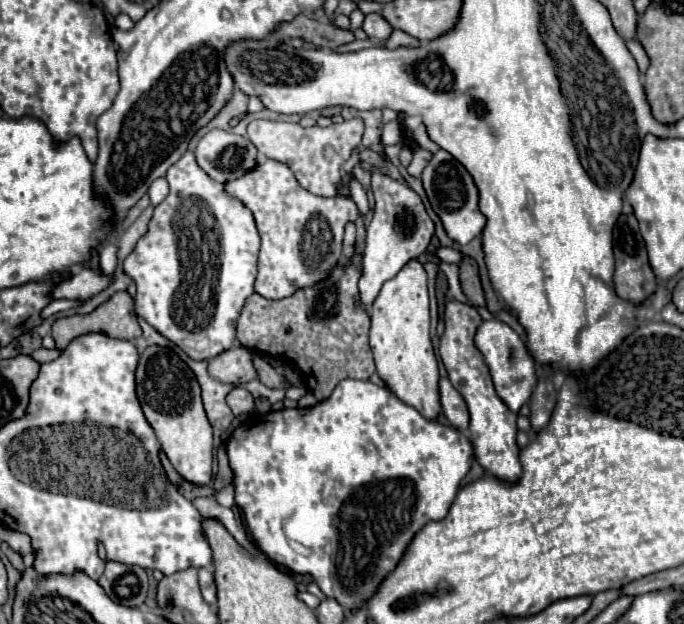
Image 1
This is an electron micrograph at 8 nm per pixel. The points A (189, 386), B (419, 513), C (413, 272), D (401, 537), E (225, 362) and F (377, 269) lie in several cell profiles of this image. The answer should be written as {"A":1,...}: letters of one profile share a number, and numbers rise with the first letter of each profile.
{"A":1,"B":2,"C":3,"D":2,"E":4,"F":5}

